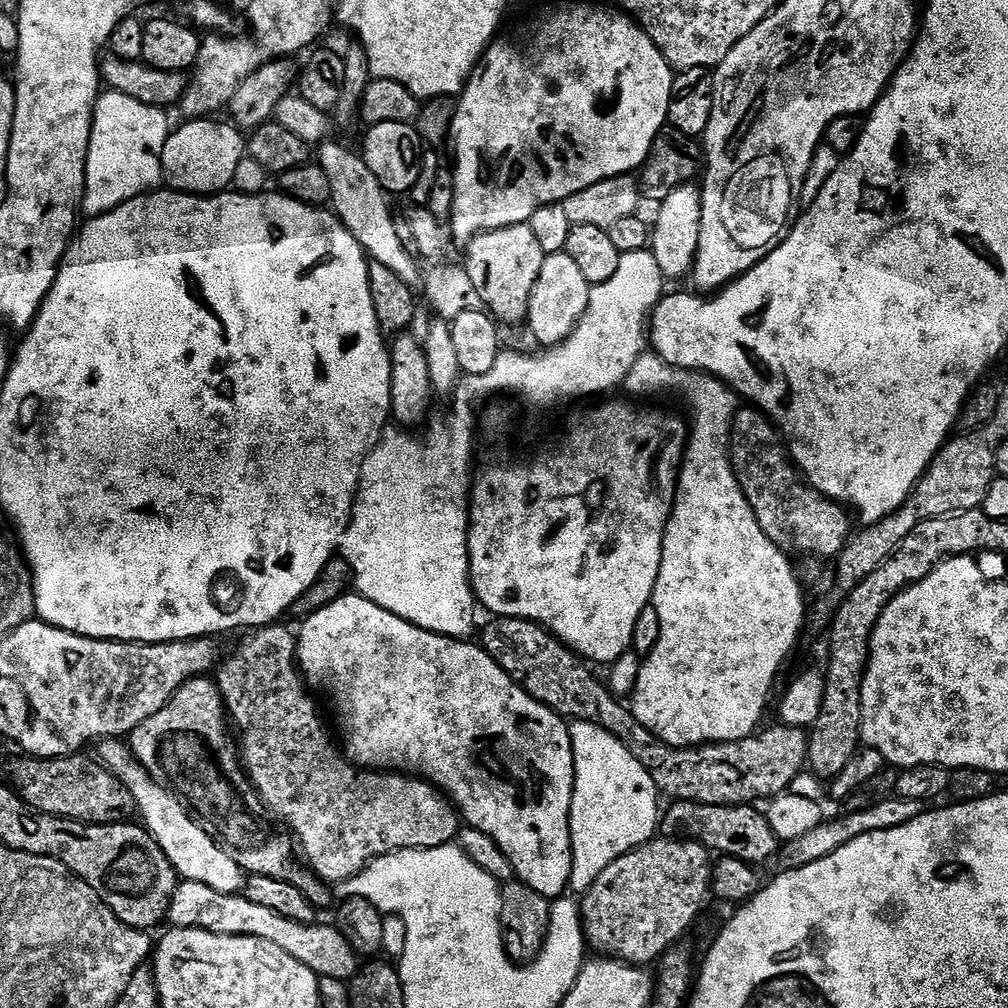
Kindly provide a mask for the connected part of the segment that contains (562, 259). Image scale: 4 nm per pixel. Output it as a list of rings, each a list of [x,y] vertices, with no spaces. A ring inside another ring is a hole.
[[[567,252],[545,255],[538,282],[534,282],[526,321],[526,328],[532,331],[533,338],[540,346],[561,344],[574,330],[574,326],[578,326],[590,300],[589,287],[586,277],[578,271],[574,258],[570,258]]]

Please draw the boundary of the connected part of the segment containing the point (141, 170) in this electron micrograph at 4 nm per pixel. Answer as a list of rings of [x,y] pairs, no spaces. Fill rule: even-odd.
[[[108,90],[96,100],[91,109],[91,128],[87,138],[87,152],[84,155],[84,187],[82,189],[82,212],[85,217],[100,216],[118,207],[135,196],[151,192],[161,183],[160,150],[168,141],[170,125],[164,115],[165,109],[146,106],[126,98],[126,94]]]

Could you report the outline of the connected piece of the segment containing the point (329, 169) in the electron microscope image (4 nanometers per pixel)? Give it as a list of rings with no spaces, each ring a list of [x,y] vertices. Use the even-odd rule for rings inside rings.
[[[327,140],[317,147],[316,160],[329,179],[329,203],[333,213],[350,230],[351,236],[359,242],[367,257],[393,271],[408,287],[417,287],[422,280],[422,270],[418,268],[419,261],[410,256],[399,241],[395,226],[396,218],[388,204],[389,197],[366,165],[363,155],[348,150],[334,140]]]

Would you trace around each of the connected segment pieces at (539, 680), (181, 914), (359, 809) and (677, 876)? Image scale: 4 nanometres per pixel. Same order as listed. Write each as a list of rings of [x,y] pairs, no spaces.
[[[498,616],[489,619],[489,624],[485,626],[484,633],[478,637],[479,643],[514,678],[526,694],[530,694],[538,702],[542,702],[548,708],[553,708],[559,716],[567,718],[569,721],[581,720],[598,725],[599,728],[605,728],[642,766],[646,766],[646,774],[654,778],[654,786],[657,792],[665,797],[677,800],[693,800],[699,804],[738,804],[755,805],[756,800],[767,801],[769,798],[775,798],[788,791],[790,782],[798,778],[798,774],[805,771],[808,763],[808,732],[803,728],[786,726],[779,722],[773,723],[773,728],[765,727],[763,730],[757,730],[751,736],[735,740],[734,742],[722,742],[721,744],[702,744],[694,748],[672,748],[666,742],[662,742],[642,722],[634,718],[631,707],[619,704],[612,700],[608,693],[608,688],[591,672],[593,669],[581,657],[577,656],[571,648],[560,643],[547,628],[542,628],[535,624],[533,620],[524,620],[523,618],[510,618],[509,616]]]
[[[188,881],[177,883],[172,901],[168,907],[167,923],[174,928],[201,928],[230,934],[231,936],[253,936],[266,942],[274,942],[281,950],[286,950],[290,958],[298,958],[317,978],[338,978],[348,982],[358,971],[358,954],[350,946],[340,929],[331,923],[303,924],[290,918],[282,918],[267,906],[250,902],[243,894],[234,892],[219,893],[202,882]]]
[[[273,622],[265,624],[263,628],[258,628],[247,633],[248,636],[228,657],[219,661],[218,667],[214,672],[214,679],[217,688],[220,689],[220,696],[224,699],[226,715],[233,729],[241,728],[238,735],[238,751],[242,757],[242,763],[249,780],[252,781],[252,787],[260,795],[263,807],[268,808],[281,820],[288,824],[287,831],[294,837],[295,843],[304,851],[307,867],[315,872],[321,880],[332,886],[343,885],[344,881],[367,868],[373,860],[380,856],[389,856],[391,852],[401,852],[411,848],[437,848],[443,844],[453,843],[457,839],[458,833],[462,827],[462,817],[456,811],[451,800],[440,791],[434,784],[427,780],[421,780],[411,774],[393,774],[383,770],[365,770],[352,763],[347,755],[342,754],[341,749],[332,741],[330,733],[324,729],[324,720],[320,717],[320,708],[311,700],[310,689],[304,683],[303,676],[300,675],[300,665],[296,663],[296,637],[297,633],[292,632],[284,625],[284,622]]]
[[[647,840],[640,848],[610,862],[610,866],[598,874],[594,886],[583,893],[584,905],[580,908],[580,916],[584,919],[583,939],[588,939],[600,951],[597,953],[625,964],[648,966],[651,960],[659,961],[666,951],[681,943],[680,939],[703,910],[704,899],[710,896],[713,867],[714,860],[709,849],[696,840]]]

